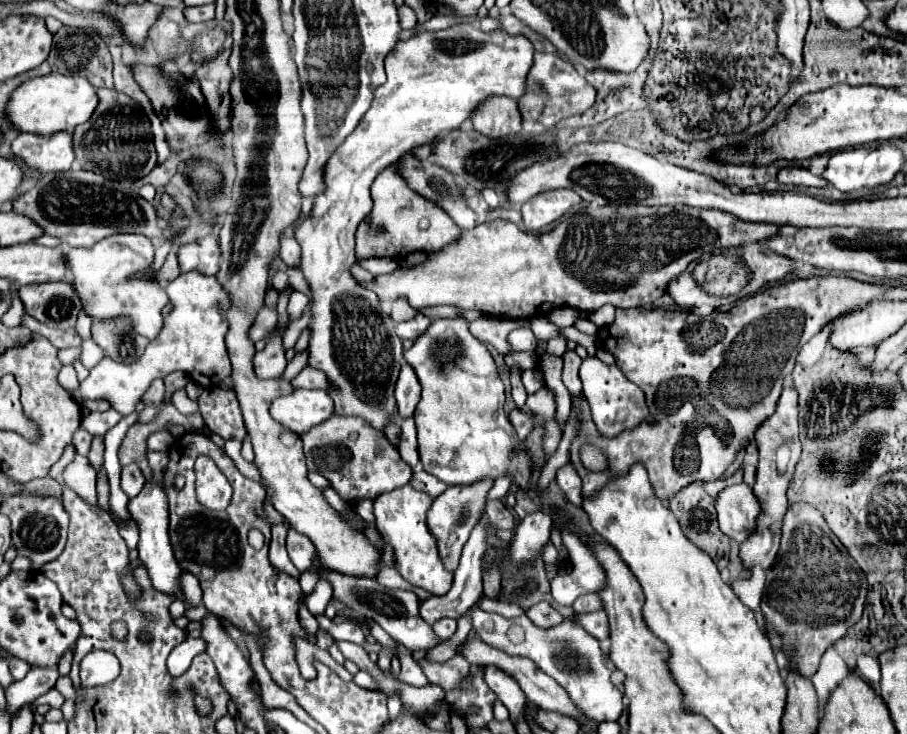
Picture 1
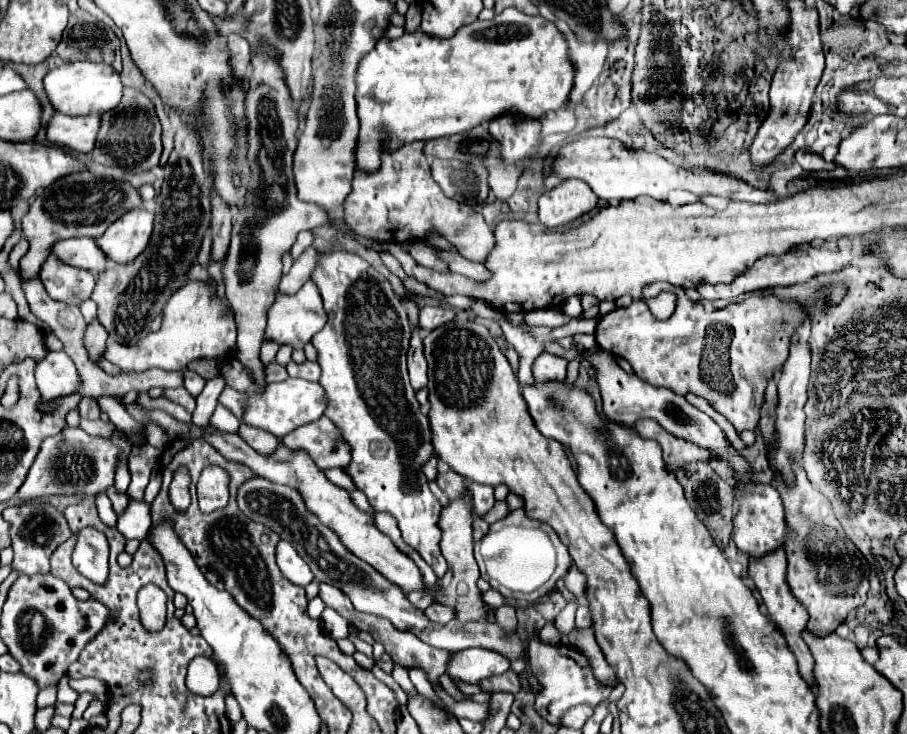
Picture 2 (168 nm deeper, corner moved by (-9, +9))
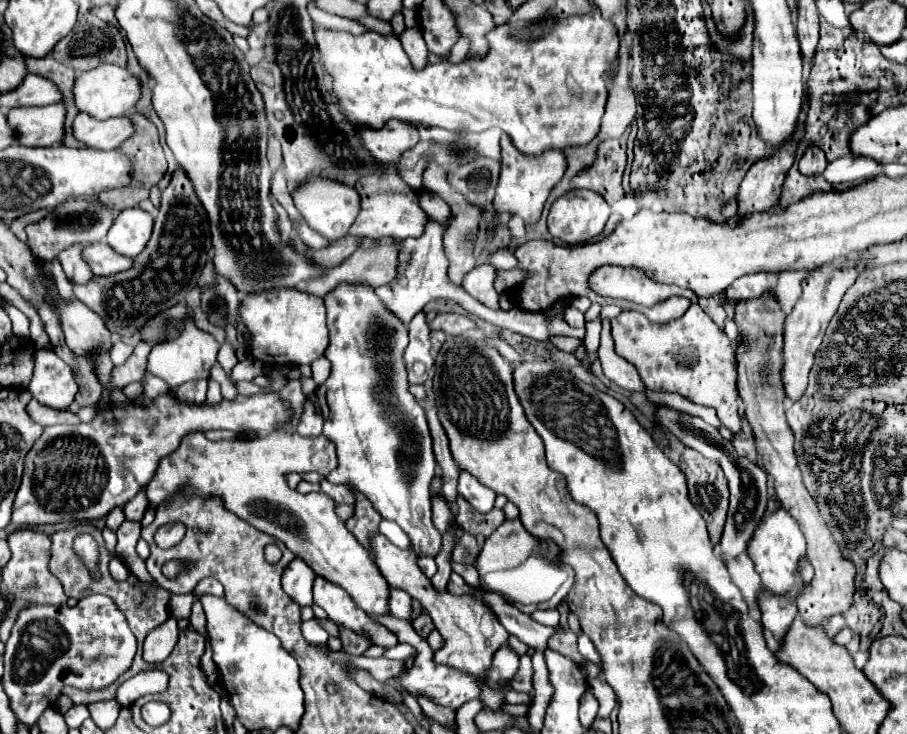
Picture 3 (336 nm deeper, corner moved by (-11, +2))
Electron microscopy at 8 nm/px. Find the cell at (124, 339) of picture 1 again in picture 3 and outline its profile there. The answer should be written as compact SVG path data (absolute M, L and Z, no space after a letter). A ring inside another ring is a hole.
M178 167L170 185L162 193L162 205L154 219L154 233L144 251L134 259L136 263L132 269L110 277L92 277L86 285L74 283L74 295L100 315L112 333L118 333L128 343L136 343L138 329L152 315L186 301L186 295L196 287L196 279L208 261L210 249L208 215L186 173Z

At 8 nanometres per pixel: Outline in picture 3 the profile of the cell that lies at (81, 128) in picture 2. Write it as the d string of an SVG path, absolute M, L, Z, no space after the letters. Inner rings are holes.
M80 113L74 121L74 135L88 147L98 149L116 149L134 133L134 125L128 117L112 117L112 119L92 119L90 115Z

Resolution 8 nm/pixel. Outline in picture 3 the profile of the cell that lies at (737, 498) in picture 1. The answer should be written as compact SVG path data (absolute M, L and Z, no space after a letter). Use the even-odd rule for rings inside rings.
M778 509L770 517L764 517L760 527L756 527L754 539L748 545L746 551L754 565L758 575L762 577L762 585L772 591L774 595L786 595L790 591L796 591L796 595L812 581L812 565L806 559L806 541L804 535L800 533L800 527L788 511Z

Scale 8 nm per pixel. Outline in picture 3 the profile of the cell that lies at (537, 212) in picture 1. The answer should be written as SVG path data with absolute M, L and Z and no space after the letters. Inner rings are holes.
M574 189L574 193L570 191L554 201L550 215L548 215L548 231L552 237L556 237L568 245L588 243L596 235L602 233L608 217L610 217L610 205L606 203L606 199L600 193L594 193L588 189Z

